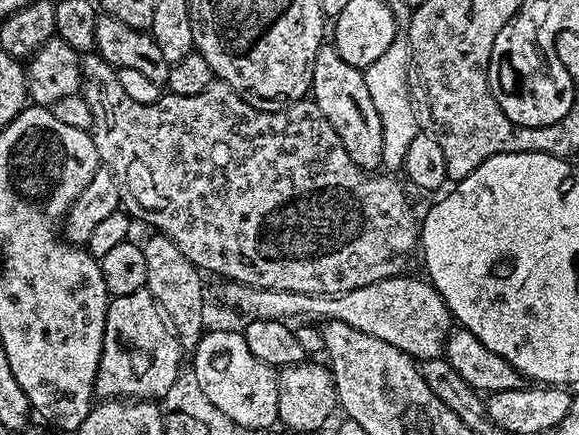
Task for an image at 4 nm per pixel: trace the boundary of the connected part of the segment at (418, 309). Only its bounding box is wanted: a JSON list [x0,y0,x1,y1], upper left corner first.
[219,277,453,360]

